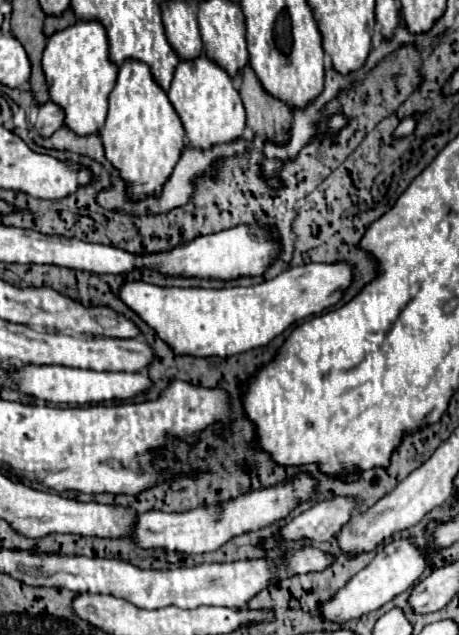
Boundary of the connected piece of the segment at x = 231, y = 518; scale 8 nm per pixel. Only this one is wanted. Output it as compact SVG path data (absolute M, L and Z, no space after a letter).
M301 474L285 482L283 486L257 490L257 492L239 496L235 500L229 500L221 506L207 506L207 508L197 508L197 510L181 512L181 514L167 514L167 512L151 510L151 512L139 514L139 520L135 520L135 528L129 538L143 550L163 548L169 552L183 552L183 554L211 552L223 546L227 540L231 540L237 534L259 530L263 526L269 526L285 518L301 500L311 500L315 496L313 488L315 488L315 480Z

